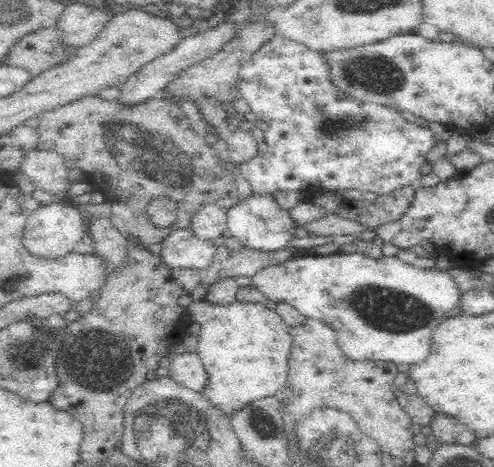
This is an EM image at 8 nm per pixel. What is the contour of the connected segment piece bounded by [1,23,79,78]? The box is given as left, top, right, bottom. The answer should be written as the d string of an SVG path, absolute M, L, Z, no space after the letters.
M55 23L48 28L38 28L18 38L6 52L1 64L20 67L30 73L30 78L70 60L78 46L63 44L62 29Z

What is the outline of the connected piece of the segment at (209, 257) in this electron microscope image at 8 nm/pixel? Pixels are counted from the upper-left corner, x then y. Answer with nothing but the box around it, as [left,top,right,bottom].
[160,227,219,273]

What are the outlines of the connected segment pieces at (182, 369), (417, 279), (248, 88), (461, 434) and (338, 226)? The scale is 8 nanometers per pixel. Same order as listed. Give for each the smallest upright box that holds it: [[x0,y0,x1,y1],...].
[[168,352,208,393],[251,252,461,368],[238,35,436,195],[428,413,478,445],[294,214,366,240]]

